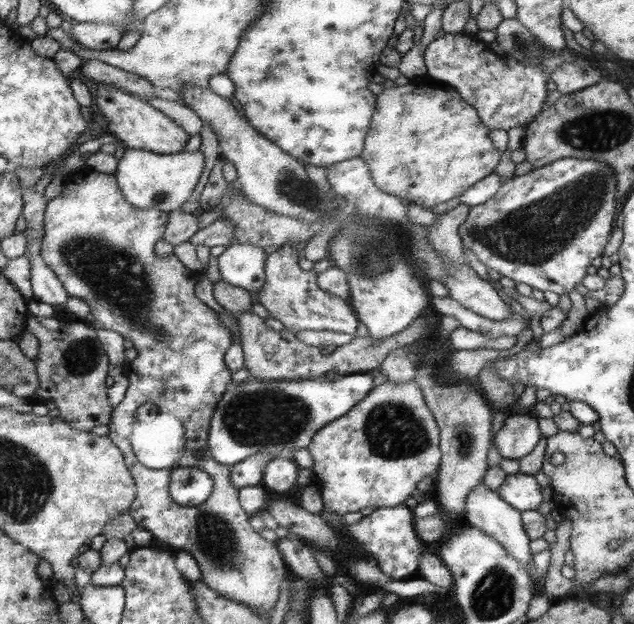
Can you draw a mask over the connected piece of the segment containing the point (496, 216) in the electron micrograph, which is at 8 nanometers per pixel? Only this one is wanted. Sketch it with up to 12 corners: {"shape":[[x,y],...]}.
{"shape":[[560,158],[470,207],[486,266],[567,294],[601,253],[617,182]]}

